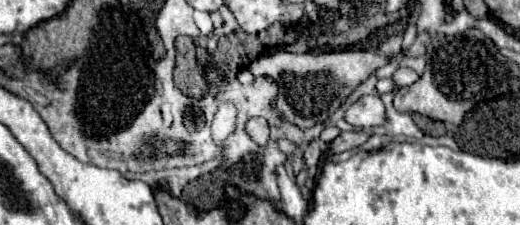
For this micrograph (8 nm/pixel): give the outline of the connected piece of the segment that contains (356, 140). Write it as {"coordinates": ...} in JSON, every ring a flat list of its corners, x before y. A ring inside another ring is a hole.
{"coordinates":[[344,131,344,133,340,133,340,137,336,141,332,141,330,147,332,147,334,153,342,153,342,151,348,151,348,149,362,147,368,139,370,139,368,133,362,133,362,131]]}

